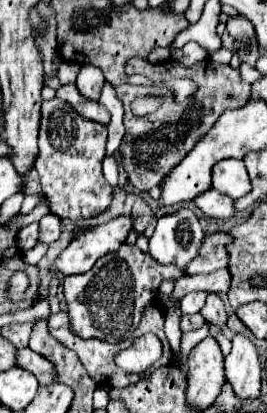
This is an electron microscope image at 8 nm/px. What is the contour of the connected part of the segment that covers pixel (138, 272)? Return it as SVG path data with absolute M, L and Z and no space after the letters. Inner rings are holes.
M125 243L125 245L121 245L119 251L107 253L105 257L101 257L89 273L73 275L63 281L63 295L67 301L69 325L71 325L73 333L77 333L77 337L81 337L81 339L101 339L101 341L109 341L109 343L121 343L121 341L129 339L135 333L135 329L139 327L141 313L143 313L145 305L153 305L159 285L163 281L177 281L179 277L181 277L181 273L177 271L175 265L157 265L155 261L151 261L151 255L145 255L139 251L139 247L131 247L129 243Z

